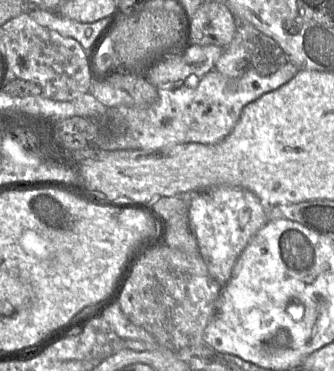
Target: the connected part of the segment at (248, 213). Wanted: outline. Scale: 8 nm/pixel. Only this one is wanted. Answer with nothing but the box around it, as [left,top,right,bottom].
[189,186,268,287]

